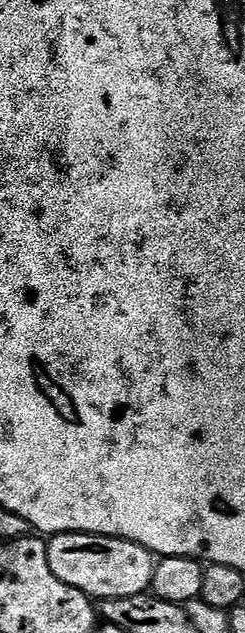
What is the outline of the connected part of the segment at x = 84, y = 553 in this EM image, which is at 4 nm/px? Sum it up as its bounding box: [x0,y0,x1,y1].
[46,533,156,599]

